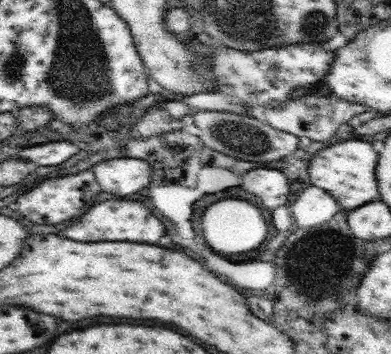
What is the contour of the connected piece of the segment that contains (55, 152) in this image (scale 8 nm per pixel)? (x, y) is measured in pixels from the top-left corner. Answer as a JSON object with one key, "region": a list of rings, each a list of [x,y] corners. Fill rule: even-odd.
{"region":[[[58,141],[58,143],[44,143],[34,147],[23,147],[18,157],[32,161],[36,165],[60,165],[72,155],[78,153],[78,147],[70,141]]]}

